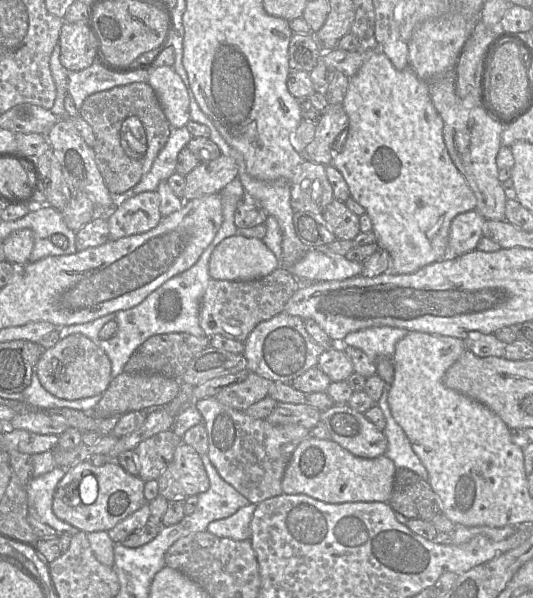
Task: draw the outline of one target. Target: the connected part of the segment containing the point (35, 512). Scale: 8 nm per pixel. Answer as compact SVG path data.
M56 466L52 471L33 477L26 486L29 514L55 529L58 533L76 534L77 528L57 518L52 510L54 492L66 469Z

